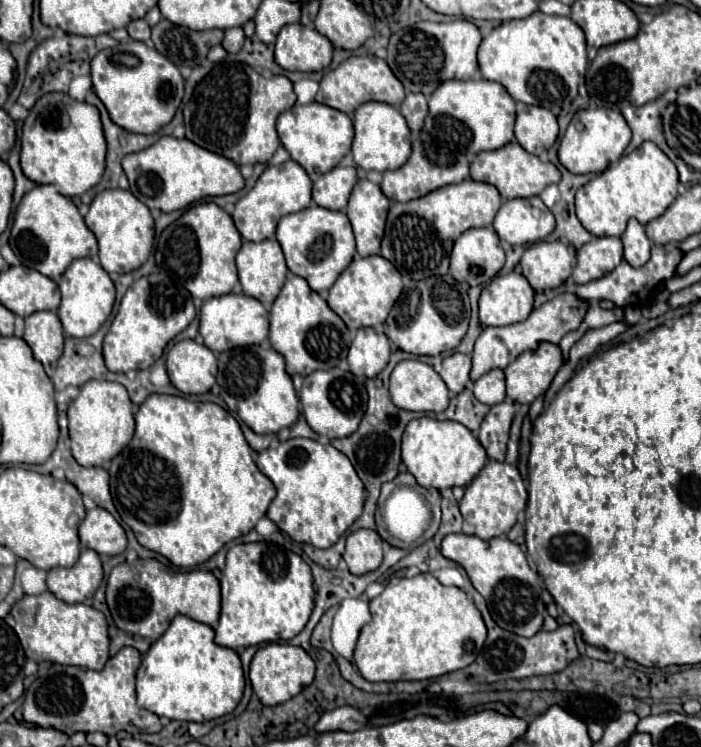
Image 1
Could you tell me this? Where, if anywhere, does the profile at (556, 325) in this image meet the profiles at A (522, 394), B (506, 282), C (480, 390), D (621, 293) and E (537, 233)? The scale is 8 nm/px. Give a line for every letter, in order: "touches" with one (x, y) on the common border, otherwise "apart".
A: touches (530, 350)
B: touches (511, 323)
C: touches (487, 372)
D: touches (579, 298)
E: apart

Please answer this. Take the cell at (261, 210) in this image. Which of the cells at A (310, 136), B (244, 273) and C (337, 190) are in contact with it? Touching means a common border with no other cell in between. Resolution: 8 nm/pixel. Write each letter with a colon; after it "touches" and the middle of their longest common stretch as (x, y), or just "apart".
A: touches (301, 166)
B: touches (259, 241)
C: touches (311, 191)

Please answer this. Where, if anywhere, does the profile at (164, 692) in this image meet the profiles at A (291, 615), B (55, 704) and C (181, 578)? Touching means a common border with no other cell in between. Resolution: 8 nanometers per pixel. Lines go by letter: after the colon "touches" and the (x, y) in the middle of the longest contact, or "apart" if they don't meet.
A: touches (220, 644)
B: touches (136, 694)
C: touches (187, 616)

